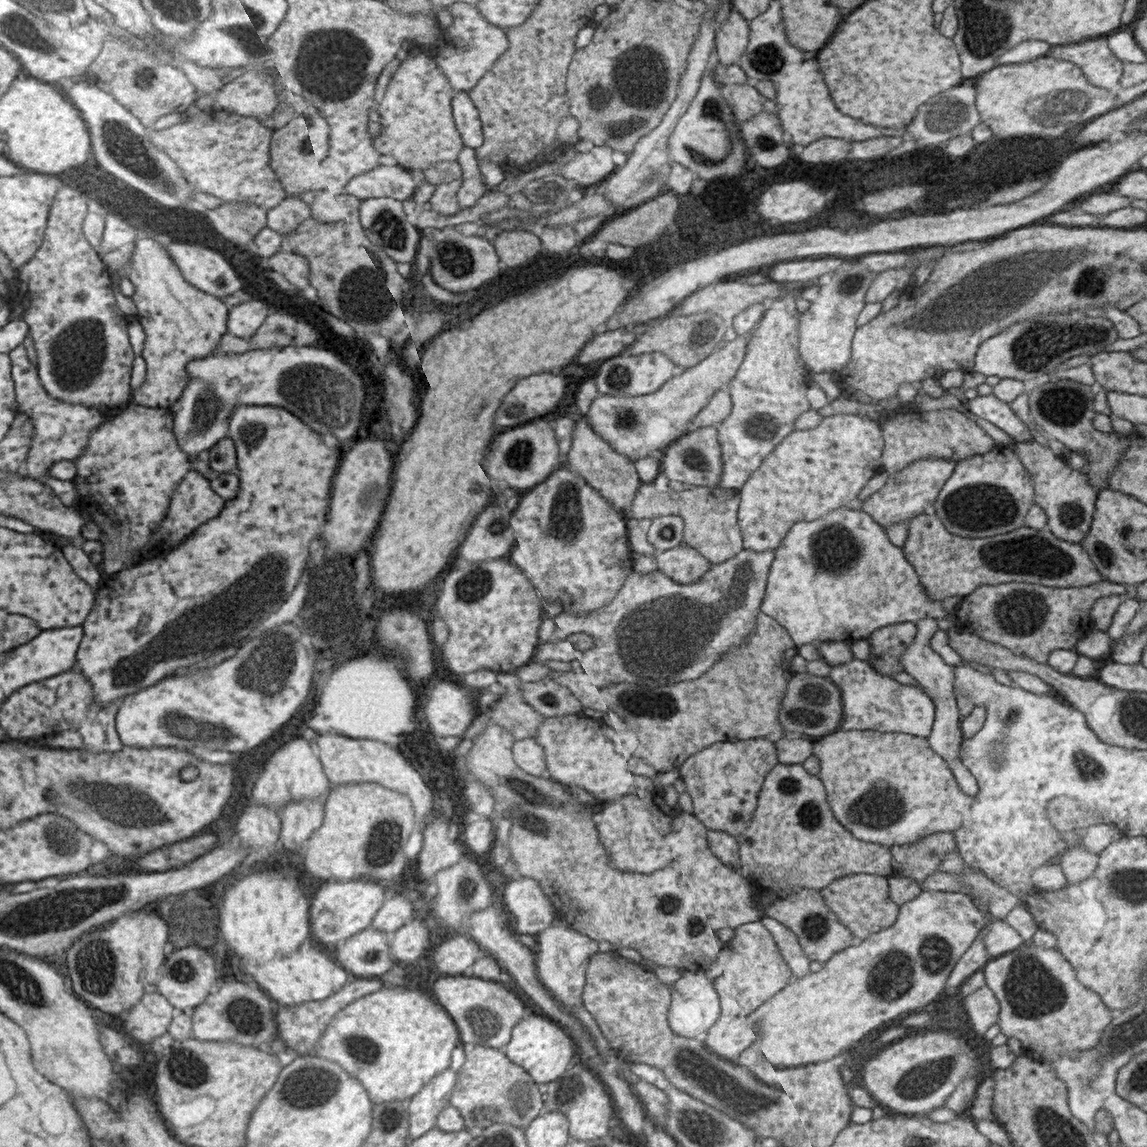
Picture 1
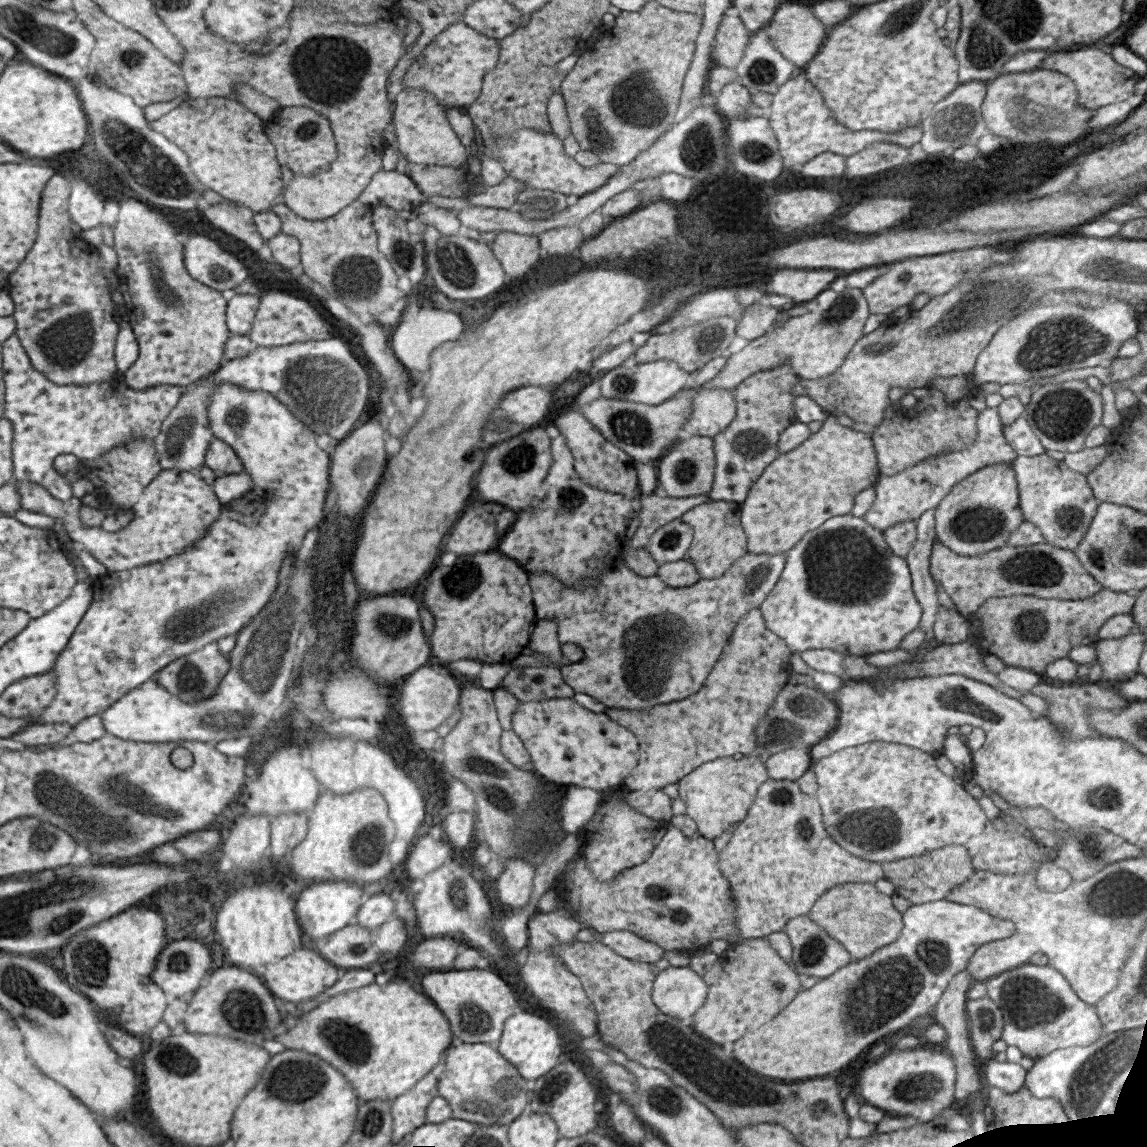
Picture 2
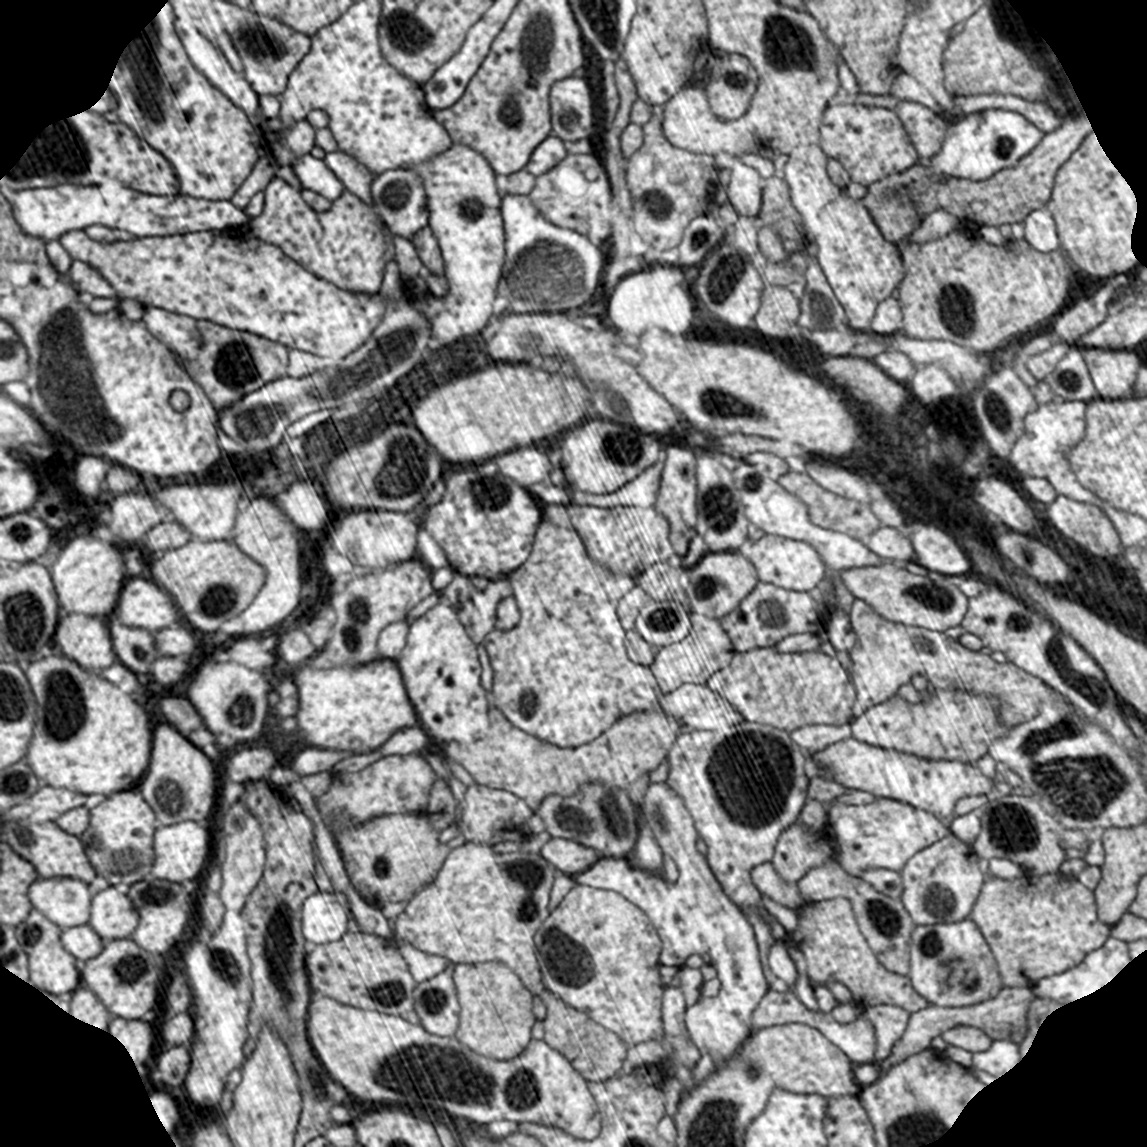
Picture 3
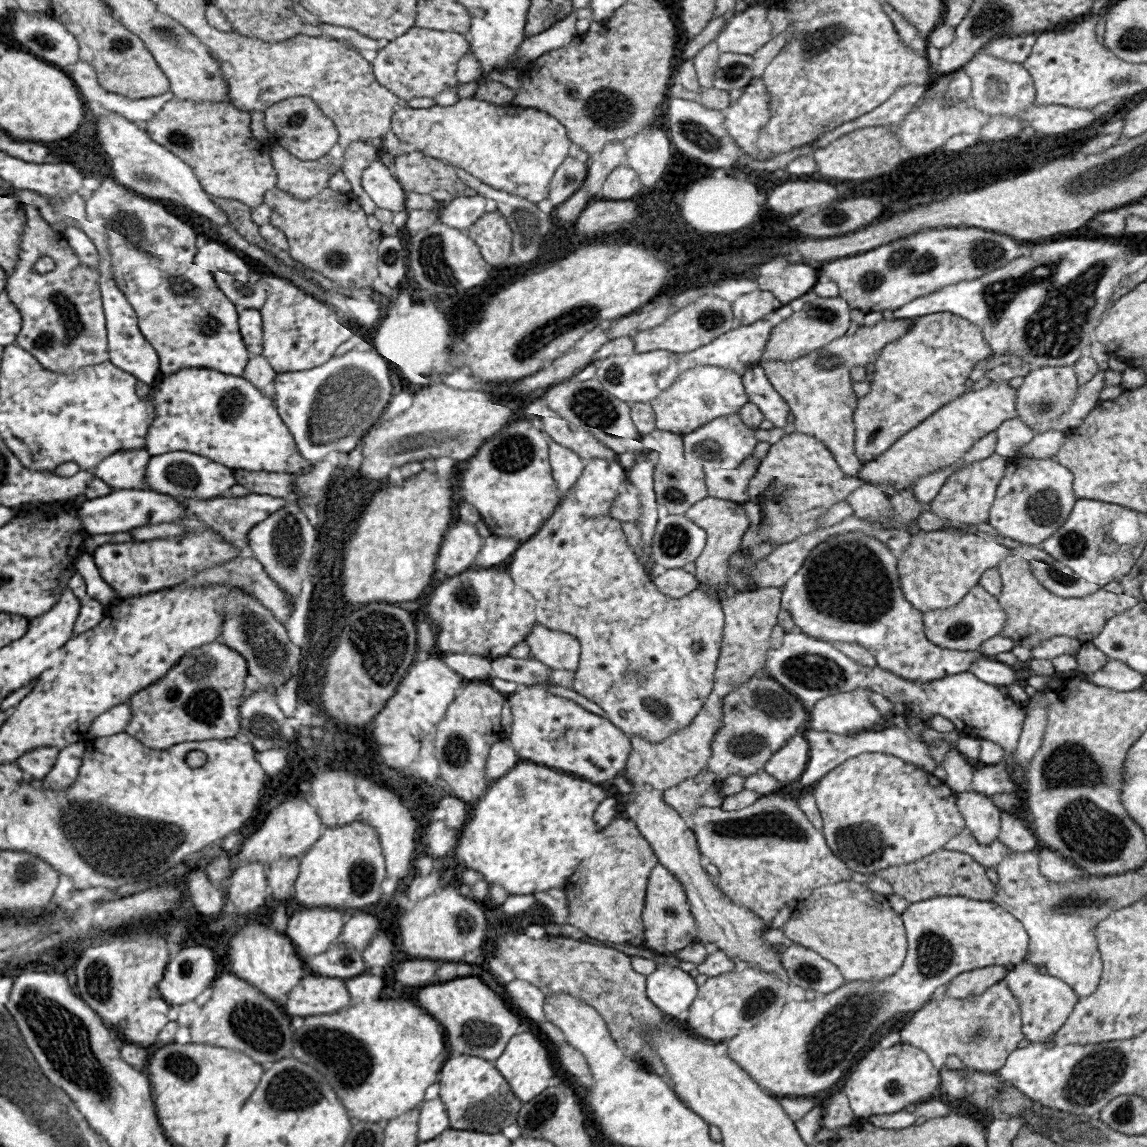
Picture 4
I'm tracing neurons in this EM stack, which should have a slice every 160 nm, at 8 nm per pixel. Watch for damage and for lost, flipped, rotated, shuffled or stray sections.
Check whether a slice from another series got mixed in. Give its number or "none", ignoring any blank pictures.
none

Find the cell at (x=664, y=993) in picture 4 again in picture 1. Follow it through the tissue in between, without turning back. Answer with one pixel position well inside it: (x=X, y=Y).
(x=694, y=1006)

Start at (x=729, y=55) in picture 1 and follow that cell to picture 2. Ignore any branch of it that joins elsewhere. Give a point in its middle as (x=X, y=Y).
(x=731, y=39)

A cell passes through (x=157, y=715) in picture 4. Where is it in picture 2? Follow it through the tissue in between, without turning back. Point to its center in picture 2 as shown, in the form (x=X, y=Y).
(x=192, y=678)

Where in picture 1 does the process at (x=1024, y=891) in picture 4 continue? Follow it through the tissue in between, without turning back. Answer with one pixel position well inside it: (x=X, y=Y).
(x=1107, y=928)

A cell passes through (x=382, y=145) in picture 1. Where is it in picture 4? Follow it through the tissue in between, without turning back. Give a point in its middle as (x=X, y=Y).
(x=511, y=148)

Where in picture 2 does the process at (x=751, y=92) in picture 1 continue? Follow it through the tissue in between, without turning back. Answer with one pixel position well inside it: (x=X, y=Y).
(x=732, y=101)

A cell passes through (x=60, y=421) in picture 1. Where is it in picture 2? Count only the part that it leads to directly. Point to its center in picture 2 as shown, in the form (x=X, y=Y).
(x=86, y=420)

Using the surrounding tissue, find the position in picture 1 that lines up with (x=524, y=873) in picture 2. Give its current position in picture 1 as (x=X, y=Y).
(x=530, y=884)

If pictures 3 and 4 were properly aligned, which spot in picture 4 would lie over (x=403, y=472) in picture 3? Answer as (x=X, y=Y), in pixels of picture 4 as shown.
(x=394, y=638)

